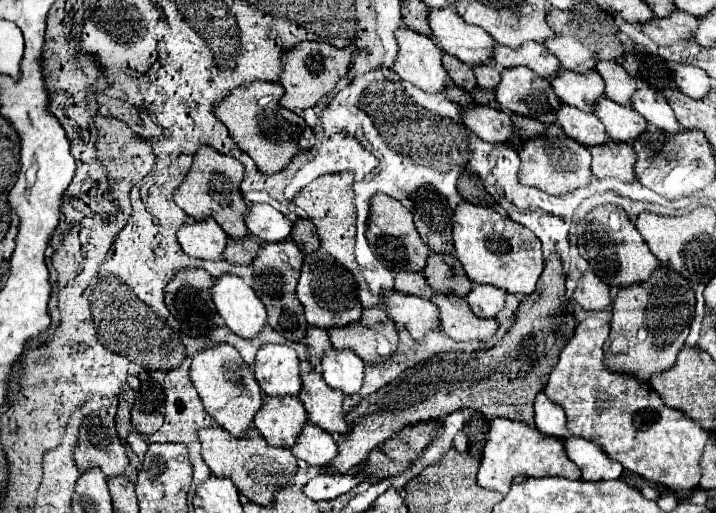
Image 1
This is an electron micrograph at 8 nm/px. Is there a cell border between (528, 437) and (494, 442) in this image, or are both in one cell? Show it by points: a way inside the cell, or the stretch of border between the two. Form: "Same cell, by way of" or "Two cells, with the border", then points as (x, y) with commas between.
Same cell, by way of (511, 433)

